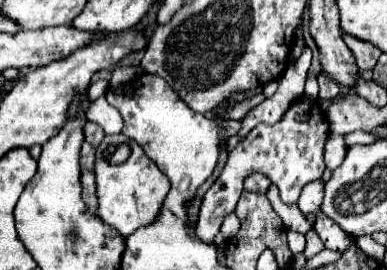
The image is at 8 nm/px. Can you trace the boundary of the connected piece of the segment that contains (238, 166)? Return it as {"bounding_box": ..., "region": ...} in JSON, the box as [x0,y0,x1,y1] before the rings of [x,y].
{"bounding_box":[196,97,330,243],"region":[[[298,97],[292,101],[284,117],[276,125],[258,125],[248,133],[248,137],[236,145],[236,149],[228,155],[228,161],[220,173],[220,177],[212,183],[212,187],[204,193],[200,203],[200,213],[196,221],[196,233],[202,241],[212,243],[218,233],[222,219],[236,209],[240,193],[244,191],[244,179],[250,173],[266,175],[278,189],[284,203],[296,203],[300,191],[306,183],[312,183],[322,177],[324,165],[324,143],[328,139],[330,125],[326,111],[320,107],[318,99]]]}

